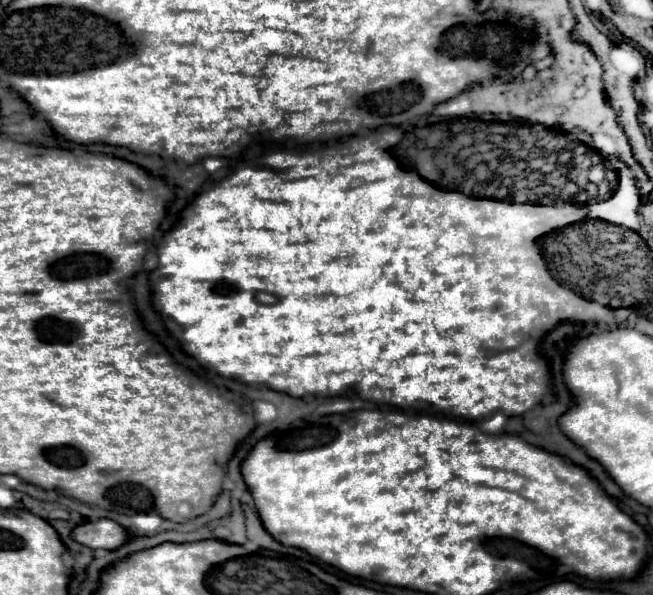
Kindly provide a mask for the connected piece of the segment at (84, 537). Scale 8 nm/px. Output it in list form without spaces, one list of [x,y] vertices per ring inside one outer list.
[[[112,519],[86,521],[84,525],[78,525],[72,531],[72,535],[78,543],[90,549],[108,549],[108,551],[114,551],[130,541],[128,531]]]

